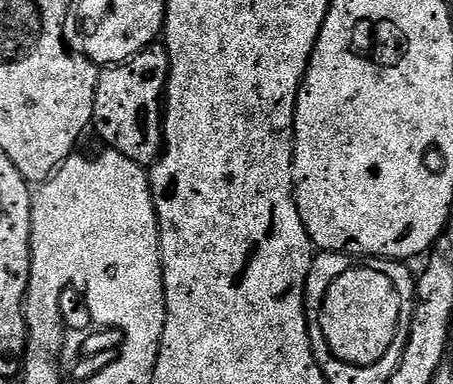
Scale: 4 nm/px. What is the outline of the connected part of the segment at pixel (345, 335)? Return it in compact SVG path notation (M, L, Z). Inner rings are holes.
M348 272L334 284L332 293L328 296L328 308L324 312L324 332L330 332L334 354L349 362L355 361L368 366L384 362L386 356L394 350L394 344L402 332L402 322L404 300L402 292L396 292L396 280L392 277L365 278L360 276L360 272ZM348 289L350 291L341 298L342 293Z

